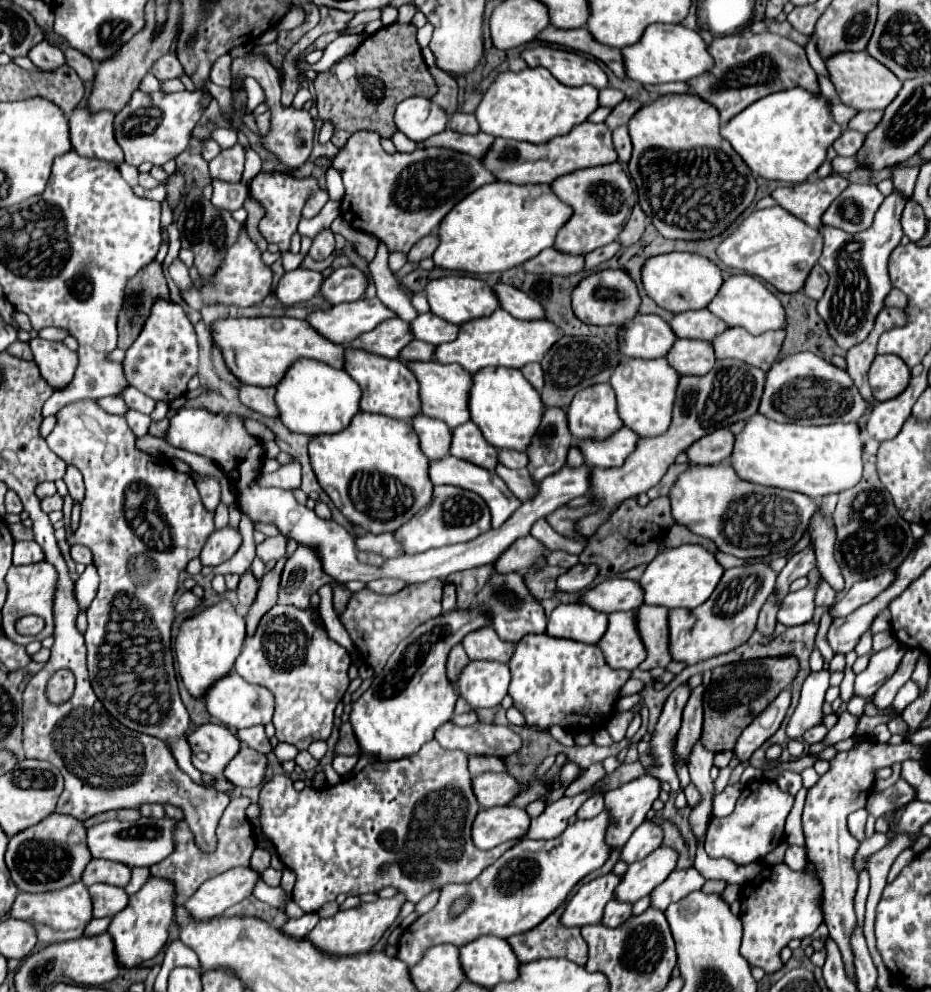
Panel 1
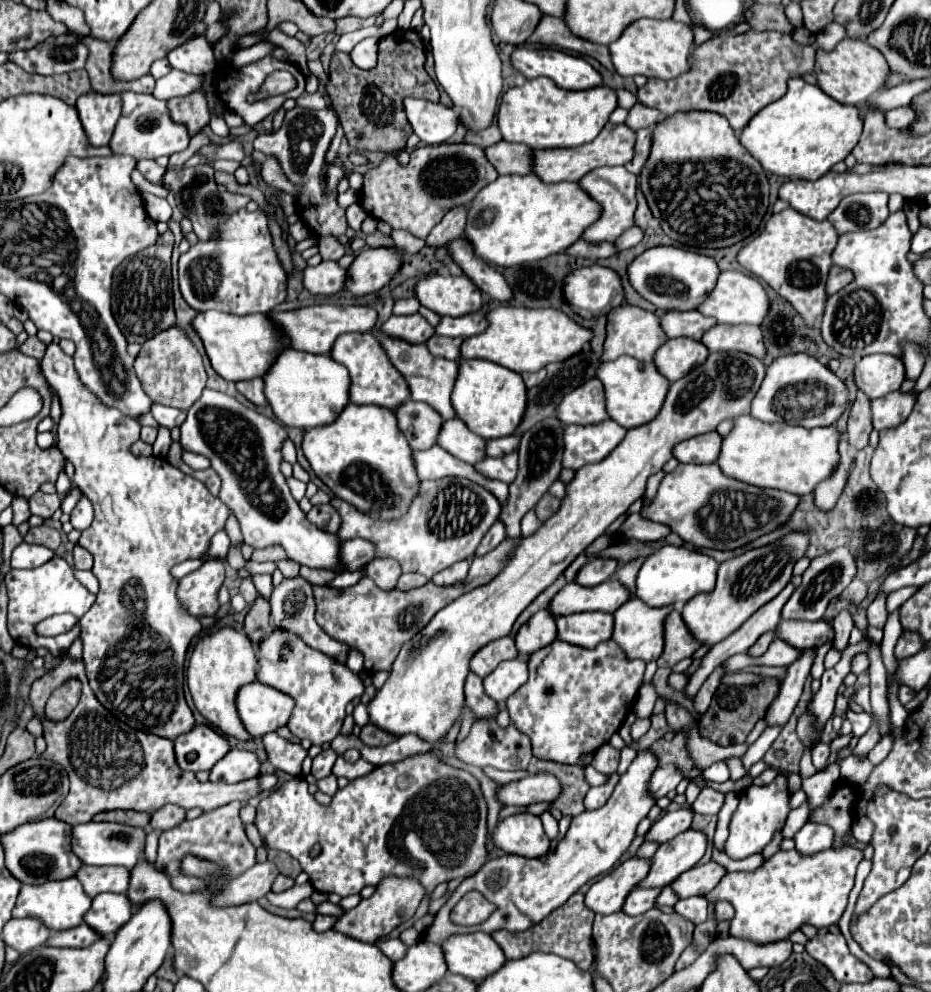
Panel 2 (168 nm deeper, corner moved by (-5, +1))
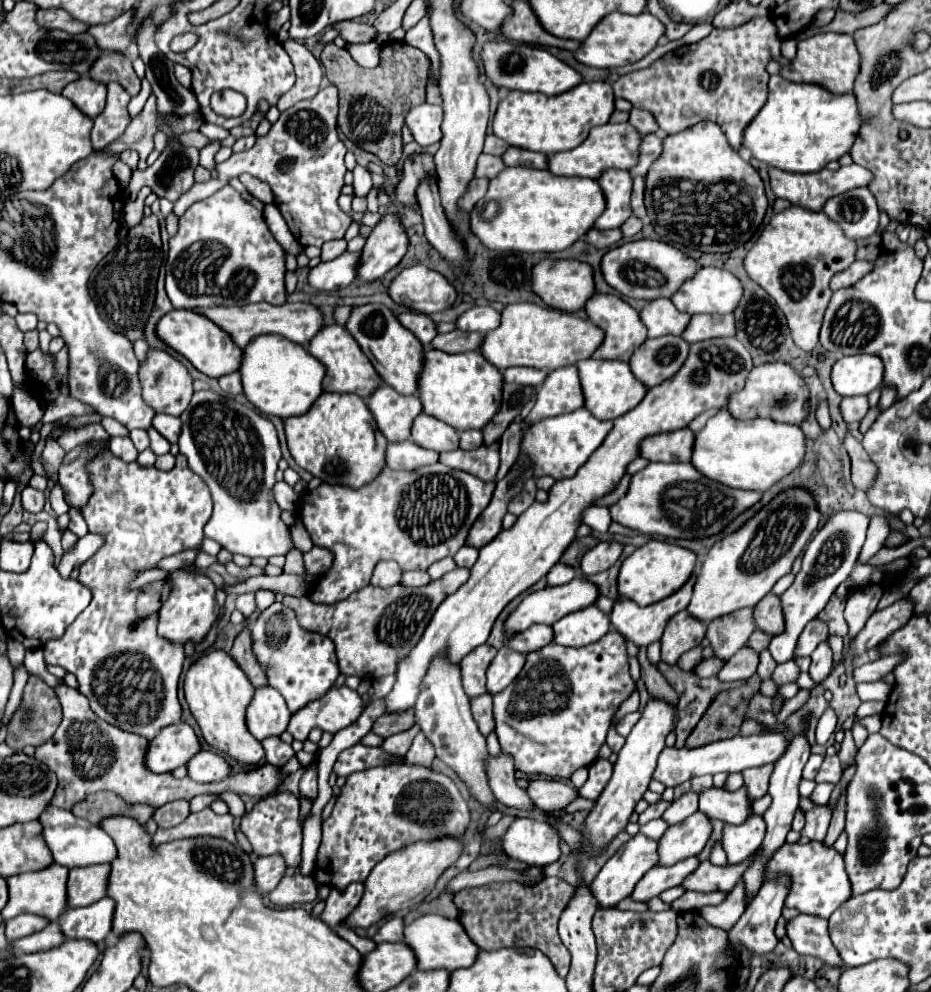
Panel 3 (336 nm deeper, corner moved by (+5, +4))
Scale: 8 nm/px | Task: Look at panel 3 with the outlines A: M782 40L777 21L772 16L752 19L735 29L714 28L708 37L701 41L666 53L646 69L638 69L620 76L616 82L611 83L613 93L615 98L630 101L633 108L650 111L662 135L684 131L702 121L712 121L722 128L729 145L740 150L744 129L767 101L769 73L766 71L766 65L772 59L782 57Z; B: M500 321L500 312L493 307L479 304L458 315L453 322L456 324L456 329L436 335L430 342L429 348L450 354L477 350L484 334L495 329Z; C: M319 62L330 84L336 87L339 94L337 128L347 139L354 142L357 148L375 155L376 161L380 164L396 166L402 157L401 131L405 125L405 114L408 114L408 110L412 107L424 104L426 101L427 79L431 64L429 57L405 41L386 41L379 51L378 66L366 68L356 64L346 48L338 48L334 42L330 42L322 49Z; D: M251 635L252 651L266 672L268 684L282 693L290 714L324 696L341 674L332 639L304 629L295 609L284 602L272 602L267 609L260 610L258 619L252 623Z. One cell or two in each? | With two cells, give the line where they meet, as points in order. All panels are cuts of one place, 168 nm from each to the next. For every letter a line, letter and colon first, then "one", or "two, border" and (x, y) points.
A: one
B: two, border (456, 329), (481, 332), (483, 334)
C: one
D: one

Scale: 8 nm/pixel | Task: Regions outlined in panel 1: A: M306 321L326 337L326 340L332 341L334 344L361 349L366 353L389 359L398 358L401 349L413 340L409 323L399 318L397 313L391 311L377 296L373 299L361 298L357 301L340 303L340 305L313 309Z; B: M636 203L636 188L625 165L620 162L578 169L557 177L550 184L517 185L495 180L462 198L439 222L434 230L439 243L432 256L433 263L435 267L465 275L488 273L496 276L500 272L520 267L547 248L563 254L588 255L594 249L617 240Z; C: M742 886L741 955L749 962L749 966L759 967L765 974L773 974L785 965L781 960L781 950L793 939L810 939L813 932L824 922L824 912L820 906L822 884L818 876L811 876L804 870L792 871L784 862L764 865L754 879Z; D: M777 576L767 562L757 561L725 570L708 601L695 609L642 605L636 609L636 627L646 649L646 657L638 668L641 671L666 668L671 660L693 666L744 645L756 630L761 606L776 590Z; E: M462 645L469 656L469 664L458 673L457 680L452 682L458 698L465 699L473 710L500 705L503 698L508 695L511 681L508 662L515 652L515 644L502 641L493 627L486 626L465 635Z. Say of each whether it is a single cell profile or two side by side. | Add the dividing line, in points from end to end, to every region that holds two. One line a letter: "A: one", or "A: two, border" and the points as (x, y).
A: two, border (397, 316), (387, 318), (370, 330), (361, 332), (347, 345)
B: two, border (550, 184), (550, 190), (572, 210), (567, 220), (556, 232), (552, 248)
C: one
D: two, border (670, 609), (667, 612), (667, 649), (672, 659)
E: two, border (469, 660), (496, 660), (507, 664)

